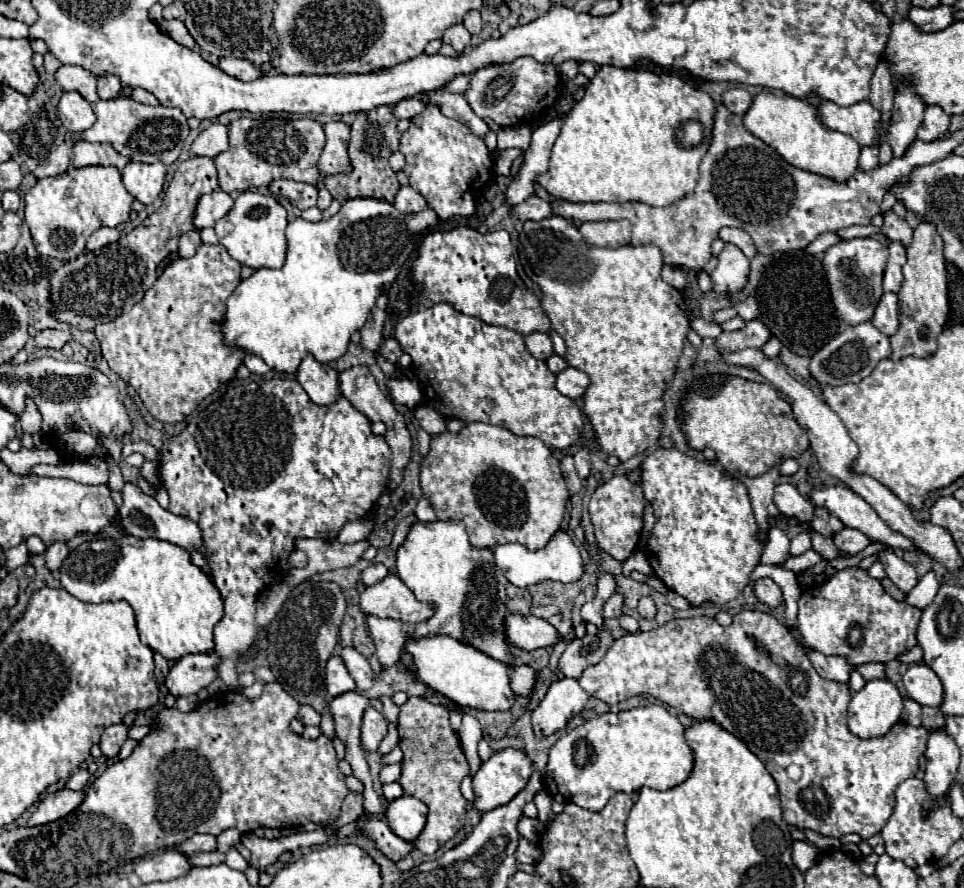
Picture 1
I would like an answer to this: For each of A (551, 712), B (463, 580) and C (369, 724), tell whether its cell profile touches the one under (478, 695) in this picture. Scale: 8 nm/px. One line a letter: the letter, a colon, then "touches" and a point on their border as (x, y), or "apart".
A: apart
B: touches (461, 642)
C: apart

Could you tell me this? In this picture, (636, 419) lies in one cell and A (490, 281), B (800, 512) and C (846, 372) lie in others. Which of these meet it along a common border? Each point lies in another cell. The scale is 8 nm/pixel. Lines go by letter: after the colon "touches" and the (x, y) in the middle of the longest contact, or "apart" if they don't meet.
A: touches (553, 327)
B: apart
C: apart

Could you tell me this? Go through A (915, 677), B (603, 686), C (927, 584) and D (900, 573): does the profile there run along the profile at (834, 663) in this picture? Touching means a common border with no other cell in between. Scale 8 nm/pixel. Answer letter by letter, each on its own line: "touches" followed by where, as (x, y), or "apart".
A: apart
B: touches (811, 661)
C: apart
D: apart

